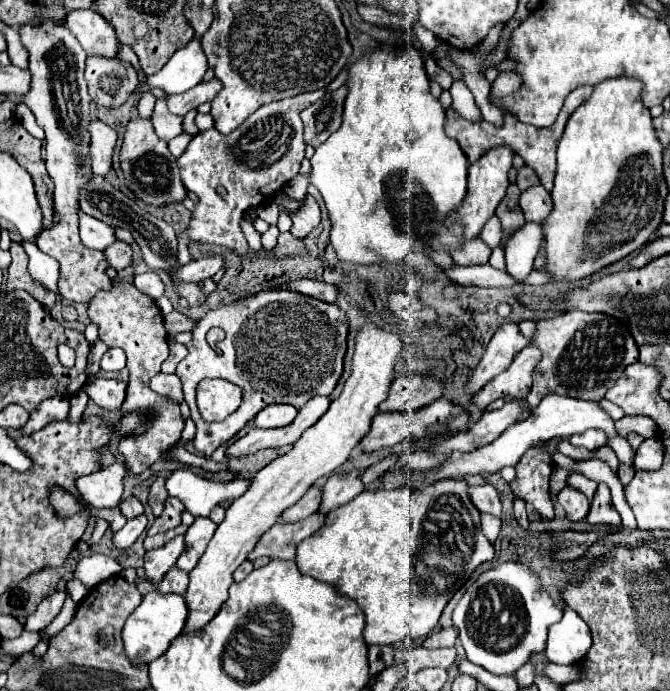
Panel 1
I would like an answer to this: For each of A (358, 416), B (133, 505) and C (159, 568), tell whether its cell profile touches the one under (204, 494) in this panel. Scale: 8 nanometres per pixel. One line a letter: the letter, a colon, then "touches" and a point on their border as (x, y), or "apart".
A: touches (243, 493)
B: apart
C: apart

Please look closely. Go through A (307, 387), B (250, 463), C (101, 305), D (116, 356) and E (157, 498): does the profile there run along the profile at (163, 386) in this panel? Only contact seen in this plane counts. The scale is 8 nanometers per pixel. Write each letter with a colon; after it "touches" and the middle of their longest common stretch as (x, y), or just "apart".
A: touches (181, 384)
B: apart
C: touches (160, 394)
D: apart
E: apart

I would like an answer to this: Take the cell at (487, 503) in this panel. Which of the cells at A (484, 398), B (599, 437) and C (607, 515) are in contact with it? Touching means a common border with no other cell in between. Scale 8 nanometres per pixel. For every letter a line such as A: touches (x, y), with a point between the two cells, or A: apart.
A: apart
B: apart
C: apart

